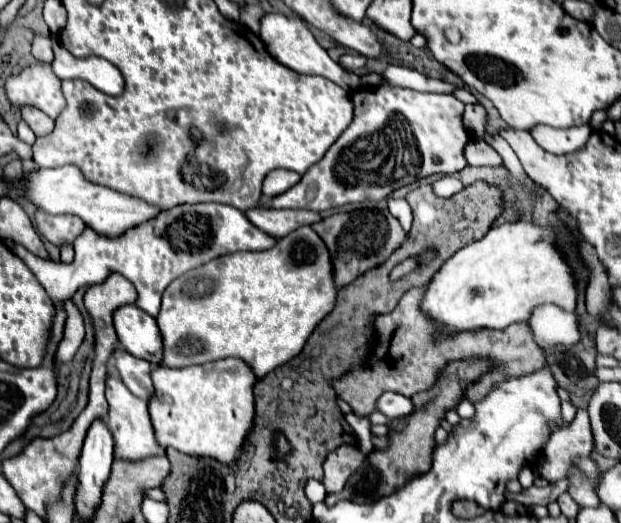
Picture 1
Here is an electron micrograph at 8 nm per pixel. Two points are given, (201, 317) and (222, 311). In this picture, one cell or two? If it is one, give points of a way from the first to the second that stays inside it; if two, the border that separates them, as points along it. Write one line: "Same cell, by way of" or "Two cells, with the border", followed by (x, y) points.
Same cell, by way of (211, 314)

